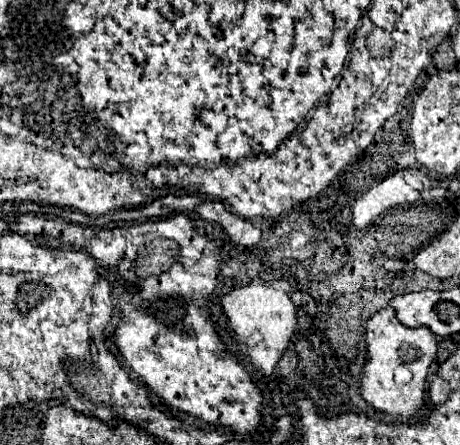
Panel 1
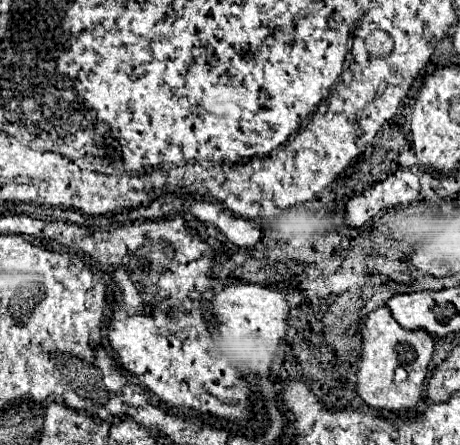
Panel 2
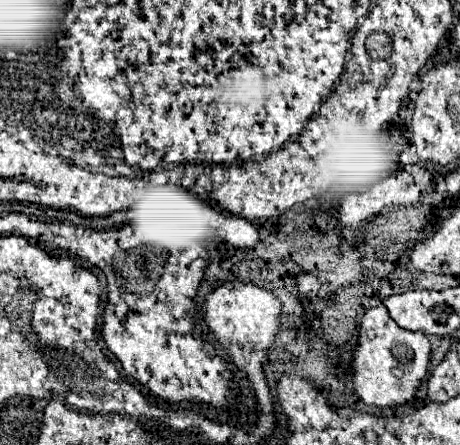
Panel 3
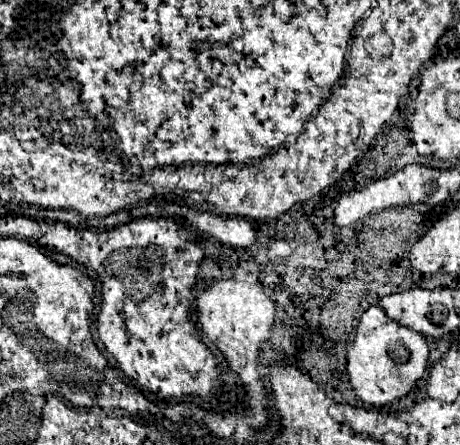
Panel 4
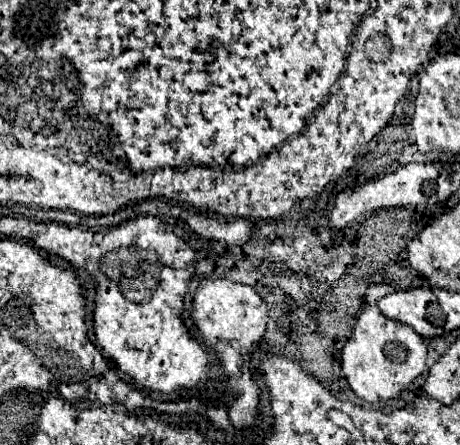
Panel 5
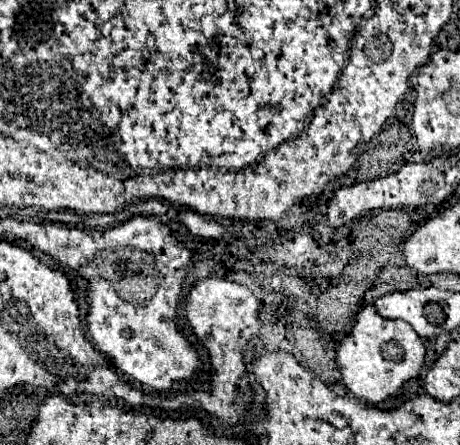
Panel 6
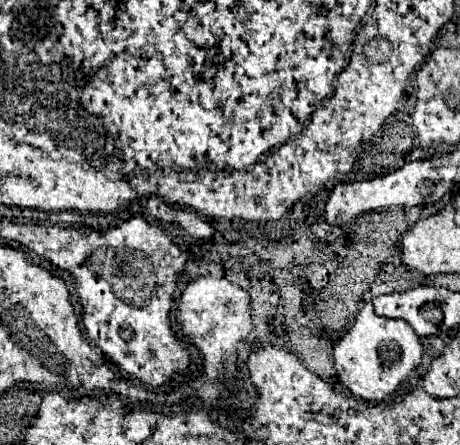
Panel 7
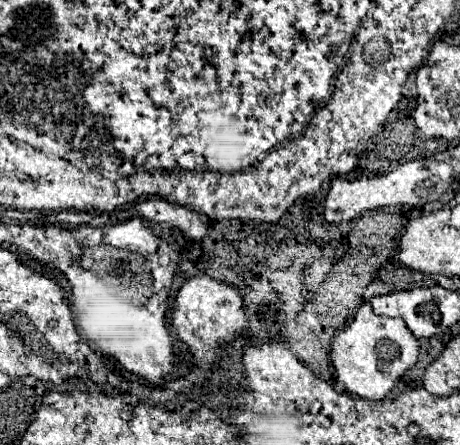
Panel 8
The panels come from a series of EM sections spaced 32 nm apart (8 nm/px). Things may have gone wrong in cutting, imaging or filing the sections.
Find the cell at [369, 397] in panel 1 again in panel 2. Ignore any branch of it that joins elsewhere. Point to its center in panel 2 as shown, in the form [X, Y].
[385, 344]

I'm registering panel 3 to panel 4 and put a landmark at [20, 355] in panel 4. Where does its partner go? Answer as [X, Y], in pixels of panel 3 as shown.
[20, 355]

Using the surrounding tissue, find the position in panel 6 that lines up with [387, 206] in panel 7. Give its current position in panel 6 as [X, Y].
[387, 206]

